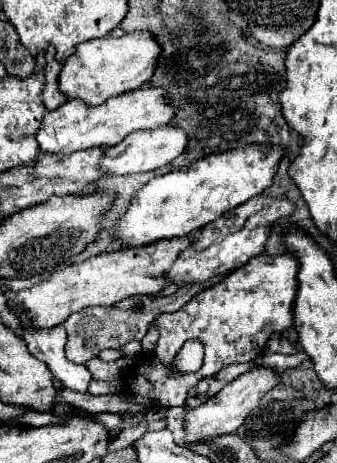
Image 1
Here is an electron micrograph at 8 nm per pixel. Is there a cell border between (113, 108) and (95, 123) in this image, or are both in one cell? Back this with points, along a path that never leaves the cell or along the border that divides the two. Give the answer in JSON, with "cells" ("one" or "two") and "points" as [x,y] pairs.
{"cells":"one","points":[[104,117]]}

